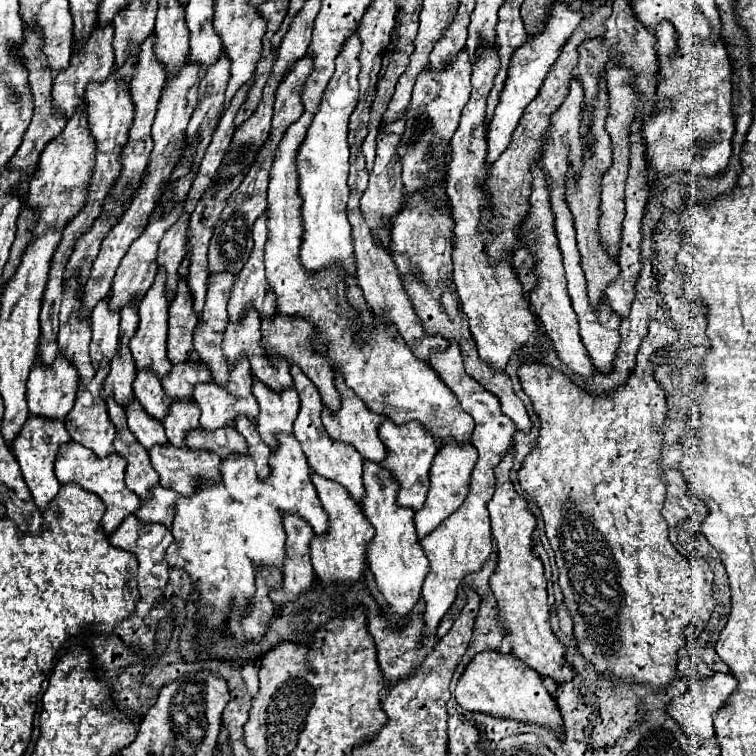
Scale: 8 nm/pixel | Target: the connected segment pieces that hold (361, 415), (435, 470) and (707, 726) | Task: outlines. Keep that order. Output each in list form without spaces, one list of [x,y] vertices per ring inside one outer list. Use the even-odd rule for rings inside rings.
[[[339,375],[335,377],[335,387],[341,395],[341,411],[337,415],[331,415],[329,409],[323,409],[323,413],[321,413],[321,419],[323,419],[323,425],[329,433],[329,437],[333,441],[341,441],[341,443],[347,443],[347,445],[355,447],[365,461],[381,463],[387,457],[387,447],[379,439],[379,425],[385,421],[385,417],[377,415],[377,413],[371,413],[365,407],[365,403],[361,403],[361,399],[357,399],[357,395],[353,395],[353,391],[349,387],[345,387],[345,383]]]
[[[445,441],[443,447],[437,451],[429,473],[431,489],[427,493],[425,507],[415,513],[415,527],[419,539],[431,535],[433,529],[437,529],[451,513],[455,513],[463,505],[463,501],[469,495],[469,479],[475,463],[477,463],[477,449],[473,445],[457,445],[453,441]]]
[[[715,673],[709,679],[695,681],[689,691],[677,699],[673,699],[667,707],[667,713],[685,729],[685,733],[699,737],[699,739],[713,739],[715,727],[713,727],[713,713],[721,711],[725,703],[729,701],[729,695],[737,689],[737,679],[731,673]]]

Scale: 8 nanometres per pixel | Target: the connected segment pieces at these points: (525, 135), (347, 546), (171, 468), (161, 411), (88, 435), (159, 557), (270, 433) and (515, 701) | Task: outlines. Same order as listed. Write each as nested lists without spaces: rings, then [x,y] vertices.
[[[609,5],[597,9],[589,19],[583,19],[581,25],[577,27],[577,31],[573,33],[573,37],[567,41],[563,53],[559,55],[557,63],[551,67],[537,99],[533,99],[533,103],[529,103],[529,107],[525,109],[525,115],[519,119],[517,129],[513,131],[513,139],[509,143],[509,147],[505,149],[505,153],[501,153],[501,157],[497,159],[497,163],[493,163],[493,167],[489,169],[489,183],[487,189],[491,193],[491,203],[493,203],[493,213],[485,213],[481,219],[481,225],[485,229],[491,229],[493,235],[489,237],[487,243],[487,253],[489,259],[497,261],[507,257],[509,253],[513,253],[513,245],[517,243],[517,225],[521,223],[521,219],[527,215],[529,209],[529,193],[531,193],[531,163],[541,159],[541,145],[543,145],[543,135],[549,127],[549,115],[561,105],[561,101],[567,95],[567,87],[569,87],[569,79],[575,75],[573,69],[577,67],[577,45],[583,39],[589,37],[599,37],[605,33],[603,21],[609,17],[611,9]]]
[[[311,473],[311,481],[319,493],[325,513],[329,515],[329,529],[323,537],[313,537],[311,541],[311,561],[317,577],[321,579],[323,587],[333,587],[335,583],[357,583],[365,575],[367,567],[367,547],[373,539],[373,525],[365,519],[359,505],[347,495],[347,491],[315,473]]]
[[[157,445],[149,449],[149,457],[151,457],[151,465],[155,467],[155,471],[161,477],[161,487],[165,489],[173,489],[183,497],[193,495],[205,481],[211,483],[219,483],[221,481],[221,459],[219,455],[213,455],[209,451],[189,451],[187,447],[173,447],[173,445]]]
[[[139,371],[137,379],[133,381],[133,391],[141,407],[157,421],[163,421],[169,413],[171,399],[165,395],[159,377],[153,371]]]
[[[109,365],[99,367],[93,381],[85,385],[85,389],[93,395],[93,405],[83,407],[75,403],[71,409],[65,427],[71,435],[71,439],[87,449],[91,449],[99,459],[111,455],[113,451],[113,439],[115,439],[115,427],[107,413],[107,403],[101,397],[101,385],[105,383],[109,375]]]
[[[129,515],[121,527],[109,535],[109,543],[125,549],[129,553],[133,553],[139,561],[139,573],[137,573],[137,581],[139,581],[139,601],[135,607],[135,615],[137,617],[145,617],[149,615],[153,603],[165,593],[167,581],[169,581],[169,561],[167,561],[167,553],[171,547],[175,547],[175,537],[171,533],[171,528],[167,529],[165,525],[145,525],[141,523],[135,515]]]
[[[257,379],[253,381],[253,395],[261,409],[257,419],[257,431],[261,439],[271,447],[271,451],[275,451],[279,443],[277,433],[293,433],[293,423],[301,407],[299,395],[295,389],[271,391]]]
[[[481,651],[473,657],[473,663],[465,667],[455,687],[457,703],[467,711],[483,711],[495,717],[511,717],[529,723],[541,723],[553,731],[561,731],[561,715],[555,699],[543,687],[541,677],[531,667],[525,667],[521,659],[511,653]]]

